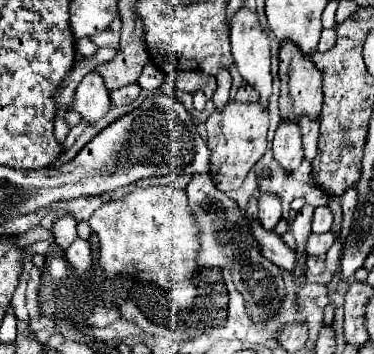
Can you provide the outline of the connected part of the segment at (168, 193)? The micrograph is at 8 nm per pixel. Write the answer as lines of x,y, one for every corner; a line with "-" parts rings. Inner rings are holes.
149,185
135,189
117,201
101,205
91,215
89,225
101,239
99,267
105,279
129,275
151,281
165,289
169,303
177,307
189,307
197,297
191,277
197,269
195,255
199,251
199,229
189,211
183,189
175,189
171,185

